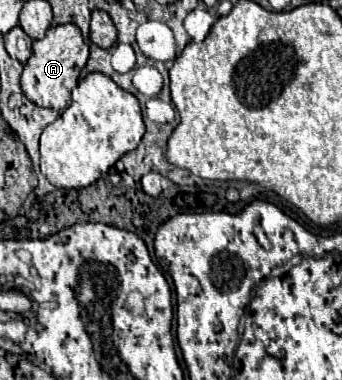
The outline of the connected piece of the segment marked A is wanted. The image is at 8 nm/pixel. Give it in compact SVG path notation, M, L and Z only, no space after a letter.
M62 24L48 28L42 40L34 42L34 52L30 60L24 64L24 72L20 76L22 92L28 100L38 106L64 110L70 104L70 92L78 84L80 70L88 60L88 44L82 40L80 28L76 24Z

